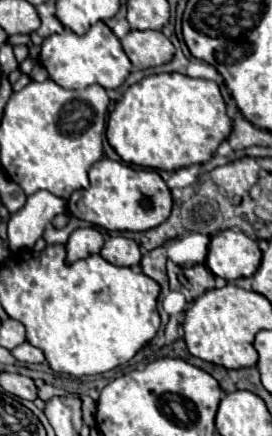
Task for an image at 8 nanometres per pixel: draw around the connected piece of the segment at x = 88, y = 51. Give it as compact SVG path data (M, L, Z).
M97 22L89 28L87 34L79 36L71 30L65 30L63 34L51 34L41 44L39 62L49 72L49 78L57 82L63 88L79 90L87 88L91 84L99 84L105 90L119 88L125 78L131 72L131 62L125 56L119 38L111 32L111 28L105 22Z

